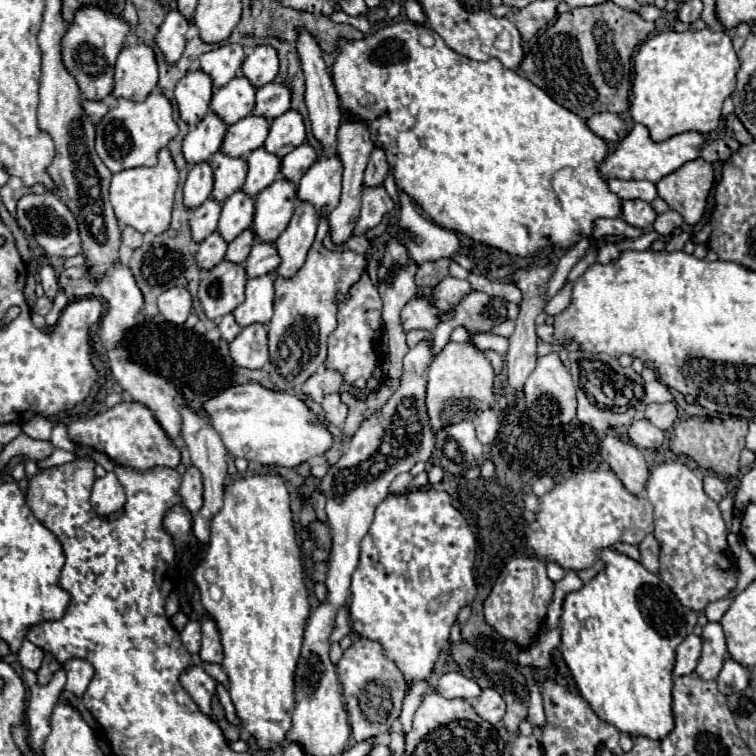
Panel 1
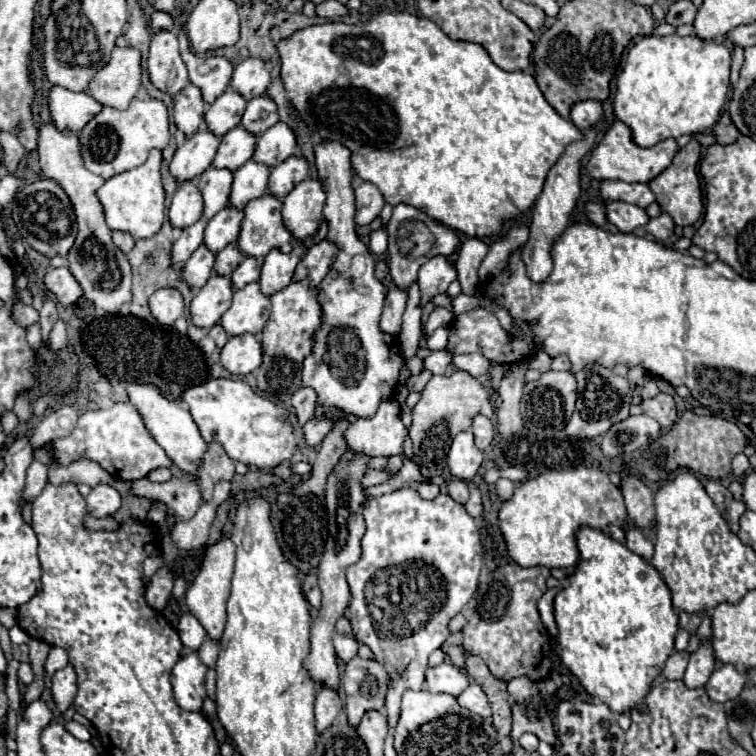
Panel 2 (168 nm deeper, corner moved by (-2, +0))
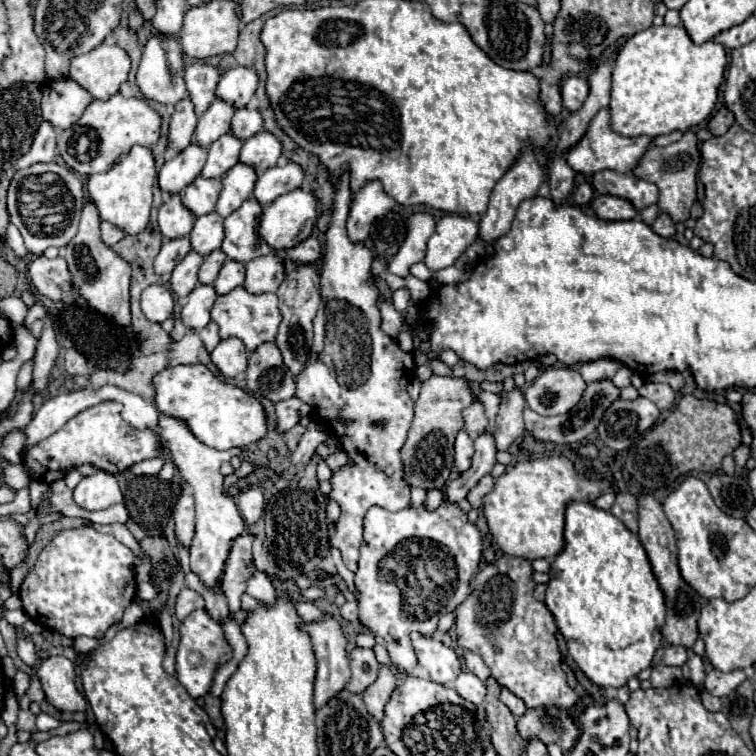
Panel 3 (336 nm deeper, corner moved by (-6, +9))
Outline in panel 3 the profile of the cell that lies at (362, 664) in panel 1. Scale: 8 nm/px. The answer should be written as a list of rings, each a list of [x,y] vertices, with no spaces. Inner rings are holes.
[[[356,647],[356,649],[350,653],[352,679],[350,679],[350,683],[348,683],[348,691],[362,695],[362,693],[378,679],[380,667],[382,667],[382,665],[376,661],[372,649]]]

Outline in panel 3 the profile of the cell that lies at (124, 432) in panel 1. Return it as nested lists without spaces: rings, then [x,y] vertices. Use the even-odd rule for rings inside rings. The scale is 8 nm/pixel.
[[[104,401],[90,409],[84,409],[76,417],[72,417],[62,429],[52,433],[48,439],[40,441],[32,449],[26,451],[26,469],[28,473],[42,483],[52,483],[62,479],[72,467],[82,463],[92,463],[106,473],[118,475],[130,469],[134,463],[162,457],[160,439],[154,429],[136,429],[122,419],[124,405],[118,401]]]

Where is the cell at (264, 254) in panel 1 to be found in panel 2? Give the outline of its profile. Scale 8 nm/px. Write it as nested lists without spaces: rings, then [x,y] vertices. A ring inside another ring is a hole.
[[[244,258],[236,270],[232,272],[230,276],[230,284],[234,290],[240,290],[242,286],[250,284],[250,282],[256,282],[258,280],[258,274],[260,274],[260,260],[258,258]]]

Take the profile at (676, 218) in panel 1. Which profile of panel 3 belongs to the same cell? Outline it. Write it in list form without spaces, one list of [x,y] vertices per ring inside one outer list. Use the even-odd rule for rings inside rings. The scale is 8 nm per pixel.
[[[660,213],[652,225],[652,231],[658,233],[660,237],[672,237],[676,233],[676,227],[674,227],[674,221],[670,219],[668,213]]]

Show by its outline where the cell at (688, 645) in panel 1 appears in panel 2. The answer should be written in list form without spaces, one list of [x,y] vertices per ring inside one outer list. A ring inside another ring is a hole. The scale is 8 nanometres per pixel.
[[[674,652],[674,654],[670,654],[670,658],[666,660],[666,666],[662,670],[662,676],[668,678],[668,680],[680,680],[684,670],[686,670],[688,658],[690,658],[688,652]]]

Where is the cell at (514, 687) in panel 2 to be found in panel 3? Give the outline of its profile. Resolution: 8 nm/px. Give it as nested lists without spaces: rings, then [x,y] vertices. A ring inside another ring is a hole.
[[[502,689],[502,693],[500,693],[500,697],[502,697],[502,703],[518,717],[518,715],[522,715],[524,711],[526,711],[526,705],[524,705],[524,701],[518,697],[518,695],[514,695],[512,691],[508,691],[508,689]]]

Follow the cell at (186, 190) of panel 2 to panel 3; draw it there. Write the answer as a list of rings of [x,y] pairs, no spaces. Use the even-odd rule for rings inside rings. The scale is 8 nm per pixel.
[[[178,193],[170,195],[168,201],[164,201],[158,211],[158,225],[164,239],[188,235],[190,229],[194,227],[194,221],[196,221],[194,213],[190,213],[190,209],[184,207],[182,197]]]

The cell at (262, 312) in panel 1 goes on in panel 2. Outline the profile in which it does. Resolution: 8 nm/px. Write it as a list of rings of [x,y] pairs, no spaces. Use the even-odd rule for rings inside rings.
[[[256,282],[234,292],[230,308],[222,314],[220,324],[228,336],[244,332],[260,336],[270,320],[270,298],[264,296]]]

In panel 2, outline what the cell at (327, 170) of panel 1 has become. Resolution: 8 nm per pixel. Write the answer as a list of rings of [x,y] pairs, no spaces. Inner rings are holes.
[[[320,180],[300,182],[288,196],[282,198],[282,224],[294,238],[306,240],[316,234],[322,222],[324,202],[326,194]]]

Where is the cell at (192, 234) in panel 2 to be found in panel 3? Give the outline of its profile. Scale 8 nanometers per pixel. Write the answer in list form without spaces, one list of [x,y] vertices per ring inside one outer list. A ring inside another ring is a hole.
[[[178,237],[178,239],[164,239],[162,249],[154,261],[154,271],[158,275],[168,275],[174,271],[176,263],[180,263],[186,253],[192,249],[188,237]]]

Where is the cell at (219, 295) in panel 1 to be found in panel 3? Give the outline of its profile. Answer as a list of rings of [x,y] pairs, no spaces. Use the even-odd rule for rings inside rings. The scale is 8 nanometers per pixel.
[[[198,285],[182,307],[182,323],[190,329],[202,329],[210,323],[210,309],[216,301],[216,289],[212,285]]]

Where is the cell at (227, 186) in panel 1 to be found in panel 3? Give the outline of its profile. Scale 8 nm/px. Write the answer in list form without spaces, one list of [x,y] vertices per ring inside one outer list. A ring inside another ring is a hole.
[[[196,177],[186,189],[184,189],[184,205],[196,215],[206,215],[210,211],[214,211],[216,201],[220,197],[222,191],[222,181],[220,179],[204,179],[204,177]]]

